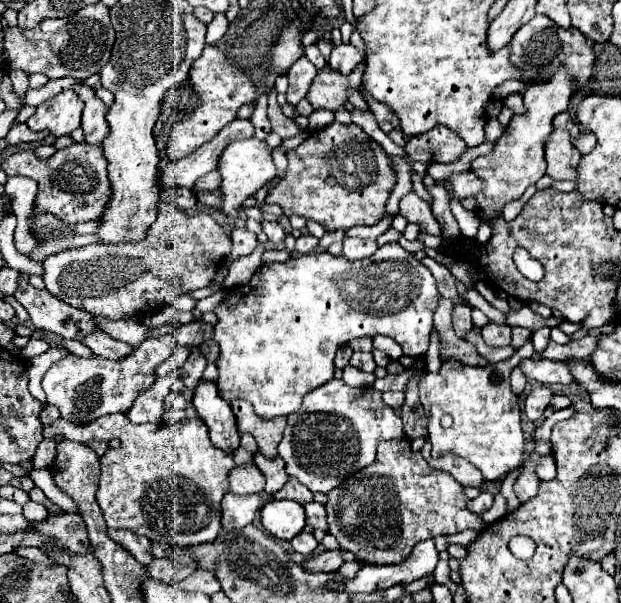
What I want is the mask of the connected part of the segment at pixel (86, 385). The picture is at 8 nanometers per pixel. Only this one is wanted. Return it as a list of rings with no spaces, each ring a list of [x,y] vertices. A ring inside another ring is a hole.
[[[164,324],[150,330],[148,340],[144,340],[140,346],[136,346],[136,350],[130,356],[126,356],[118,362],[116,360],[110,362],[100,356],[78,358],[74,354],[68,354],[66,358],[54,362],[42,378],[42,388],[46,392],[48,404],[58,406],[60,416],[70,422],[76,422],[76,424],[90,422],[104,414],[128,412],[128,408],[134,404],[138,394],[142,394],[156,382],[154,370],[176,348],[173,332],[174,328],[171,324]]]

